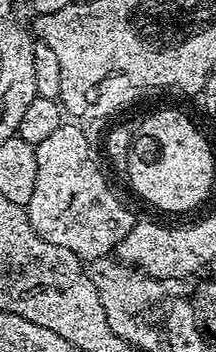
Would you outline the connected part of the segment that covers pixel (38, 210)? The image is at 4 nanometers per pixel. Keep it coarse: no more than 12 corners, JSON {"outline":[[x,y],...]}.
{"outline":[[64,123],[36,151],[40,239],[105,257],[136,223]]}

